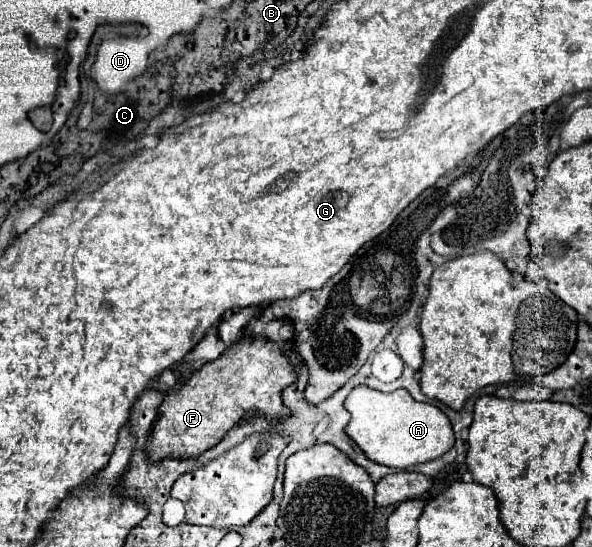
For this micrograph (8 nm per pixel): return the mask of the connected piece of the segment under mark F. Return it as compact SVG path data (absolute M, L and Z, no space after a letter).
M266 339L240 341L224 351L216 361L206 363L194 371L190 379L172 387L158 409L156 425L144 445L150 461L166 457L190 459L208 451L250 411L256 409L264 415L284 413L286 407L280 399L284 387L296 381L296 371L280 353L278 345Z

